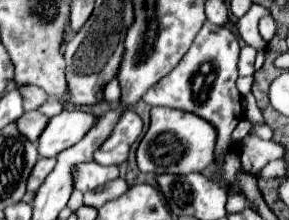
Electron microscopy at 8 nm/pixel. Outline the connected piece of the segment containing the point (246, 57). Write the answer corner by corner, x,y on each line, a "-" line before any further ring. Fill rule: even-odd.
245,45
241,49
241,57
239,57
239,75
241,77
247,77
247,75
255,73
255,67
253,67
255,55
257,55
257,51
253,47
249,47
249,45

